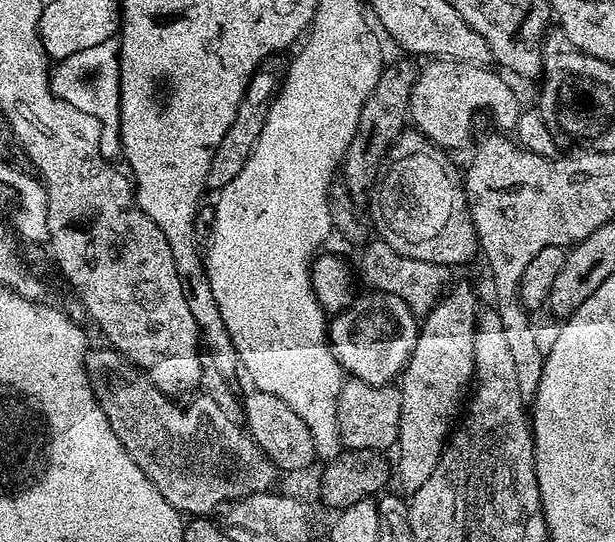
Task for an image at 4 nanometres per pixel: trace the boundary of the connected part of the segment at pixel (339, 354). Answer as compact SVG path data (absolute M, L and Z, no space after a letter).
M369 291L366 294L366 297L358 296L350 308L332 314L327 325L327 340L333 349L335 359L346 374L362 380L363 383L388 385L400 378L401 370L409 362L409 356L417 342L419 317L411 311L411 307L407 307L407 303L403 303L403 299L399 299L399 295L376 291Z

